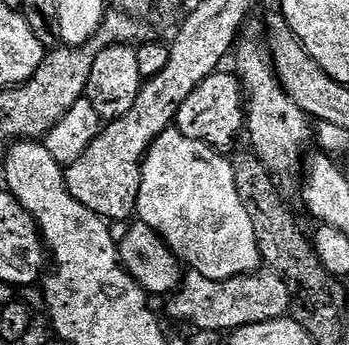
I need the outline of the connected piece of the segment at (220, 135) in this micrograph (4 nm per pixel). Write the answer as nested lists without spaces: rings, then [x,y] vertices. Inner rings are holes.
[[[218,73],[207,77],[198,85],[195,93],[191,93],[191,97],[187,97],[187,101],[183,101],[183,105],[179,105],[175,127],[187,137],[191,137],[195,141],[203,141],[207,146],[213,147],[219,152],[232,152],[234,150],[233,142],[240,135],[242,138],[247,127],[247,100],[241,80],[233,73],[229,73],[229,75]]]

